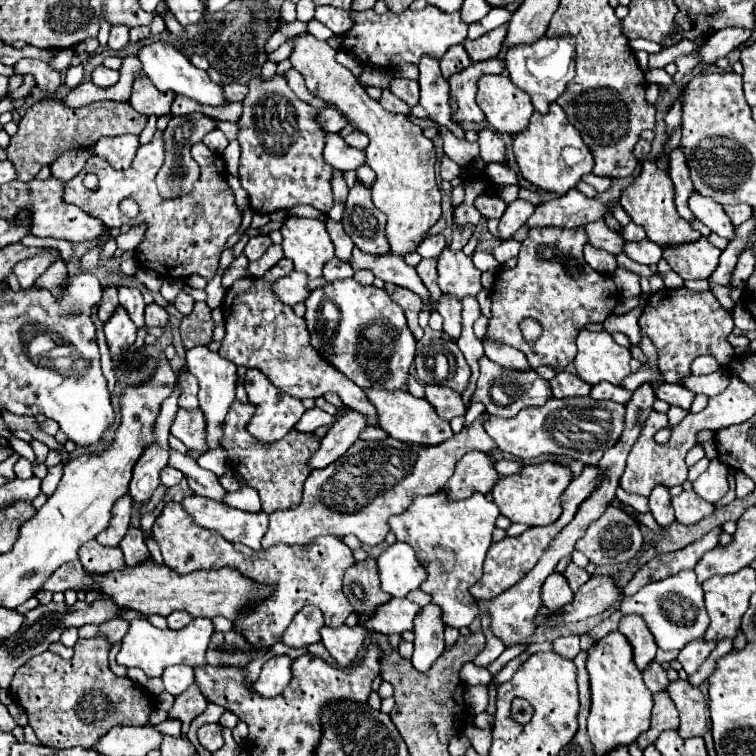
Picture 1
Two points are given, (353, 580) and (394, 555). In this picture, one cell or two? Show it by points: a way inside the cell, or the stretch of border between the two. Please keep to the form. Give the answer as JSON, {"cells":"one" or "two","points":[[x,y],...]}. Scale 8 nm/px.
{"cells":"two","points":[[377,559],[378,579],[380,581],[381,590],[383,590],[383,592],[386,592],[387,594],[390,594],[392,597]]}

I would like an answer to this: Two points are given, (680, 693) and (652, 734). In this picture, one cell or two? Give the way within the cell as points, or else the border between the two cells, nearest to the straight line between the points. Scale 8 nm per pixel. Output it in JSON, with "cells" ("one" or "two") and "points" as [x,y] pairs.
{"cells":"two","points":[[668,689],[669,696],[671,697],[671,700],[673,700],[674,705],[677,707],[679,713],[680,726],[678,727],[678,729]]}

